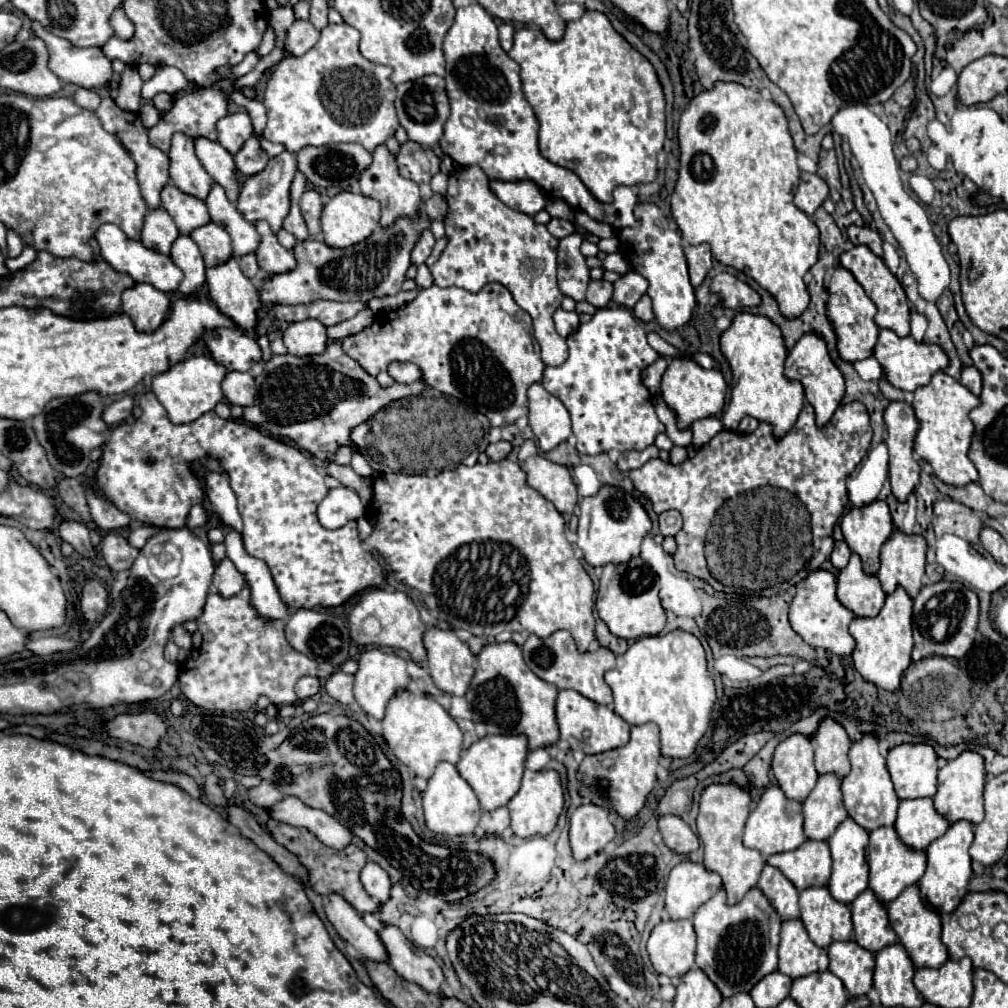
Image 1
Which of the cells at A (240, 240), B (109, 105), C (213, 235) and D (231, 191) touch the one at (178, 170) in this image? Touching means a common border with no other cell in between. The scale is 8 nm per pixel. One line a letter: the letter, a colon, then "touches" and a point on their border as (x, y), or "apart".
A: touches (209, 192)
B: touches (169, 167)
C: apart
D: touches (201, 164)

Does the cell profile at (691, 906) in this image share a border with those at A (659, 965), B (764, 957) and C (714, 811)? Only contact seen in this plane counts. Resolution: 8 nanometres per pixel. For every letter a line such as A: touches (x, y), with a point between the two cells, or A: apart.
A: touches (679, 919)
B: touches (705, 902)
C: touches (713, 872)

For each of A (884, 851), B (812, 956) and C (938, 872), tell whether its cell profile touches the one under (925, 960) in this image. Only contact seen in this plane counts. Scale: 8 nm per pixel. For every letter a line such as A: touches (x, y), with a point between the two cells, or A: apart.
A: touches (900, 893)
B: apart
C: touches (924, 903)

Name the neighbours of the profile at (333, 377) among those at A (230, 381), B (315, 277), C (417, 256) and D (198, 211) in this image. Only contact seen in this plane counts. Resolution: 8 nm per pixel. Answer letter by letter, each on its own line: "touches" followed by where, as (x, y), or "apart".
A: touches (255, 392)
B: apart
C: apart
D: apart

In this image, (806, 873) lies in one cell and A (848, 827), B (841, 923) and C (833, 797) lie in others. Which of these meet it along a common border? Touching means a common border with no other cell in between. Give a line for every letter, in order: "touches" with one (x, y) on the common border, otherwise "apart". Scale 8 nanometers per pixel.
A: touches (831, 862)
B: touches (813, 886)
C: touches (816, 841)

